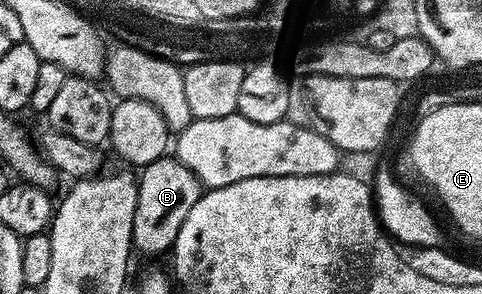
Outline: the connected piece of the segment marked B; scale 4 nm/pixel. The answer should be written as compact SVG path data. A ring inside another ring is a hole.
M175 158L155 160L143 165L139 173L136 189L138 202L134 210L134 226L132 227L132 246L137 253L144 256L160 256L171 249L176 241L178 230L190 214L194 202L202 194L202 185L195 174L186 166L182 166Z

